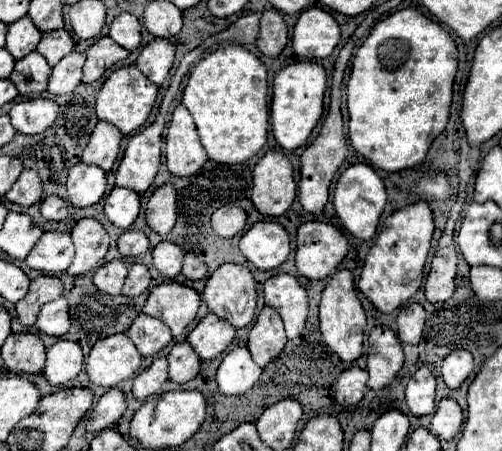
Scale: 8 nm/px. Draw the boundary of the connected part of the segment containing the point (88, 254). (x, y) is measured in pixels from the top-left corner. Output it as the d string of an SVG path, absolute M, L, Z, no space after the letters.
M80 219L72 229L72 243L76 247L76 257L68 267L68 273L82 275L96 269L106 257L110 235L100 221Z

